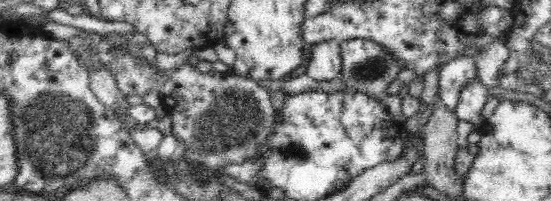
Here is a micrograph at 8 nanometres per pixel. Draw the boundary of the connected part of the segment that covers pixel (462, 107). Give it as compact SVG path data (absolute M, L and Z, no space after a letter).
M478 78L466 83L459 96L459 102L455 108L459 120L466 120L473 128L481 129L485 122L480 117L482 108L489 97L488 86Z

